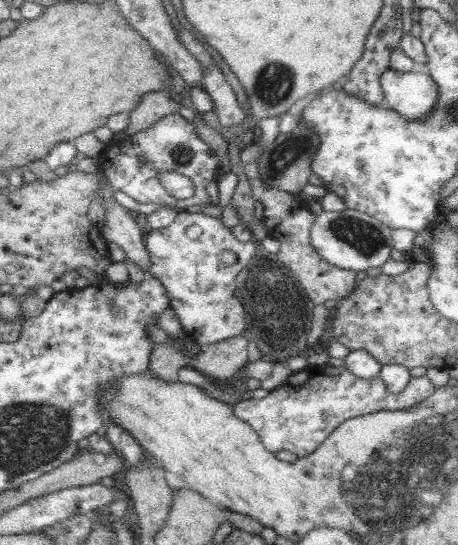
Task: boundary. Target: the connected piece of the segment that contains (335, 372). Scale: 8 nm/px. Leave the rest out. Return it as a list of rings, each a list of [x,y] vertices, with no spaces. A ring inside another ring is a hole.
[[[309,364],[302,370],[293,371],[283,384],[276,385],[266,397],[250,398],[232,405],[238,418],[257,431],[266,450],[274,453],[288,450],[297,458],[302,458],[314,452],[345,420],[380,410],[402,410],[430,398],[435,390],[426,375],[411,376],[404,390],[393,393],[379,376],[365,379],[357,377],[345,366]]]

